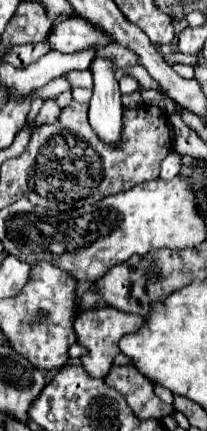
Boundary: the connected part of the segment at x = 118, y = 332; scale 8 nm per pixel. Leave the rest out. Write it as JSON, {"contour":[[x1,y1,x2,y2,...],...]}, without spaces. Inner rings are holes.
{"contour":[[96,306,96,308,90,308,86,312,80,312,74,318,74,330,78,336,78,344,82,344,90,350,88,356,82,358,82,364,88,370,88,374,92,374,92,378,104,378,110,372,114,358,120,354,118,340,126,334,138,332,142,328,142,324,144,324,144,318,140,318,136,314,122,312,122,310,112,308,112,306]]}

